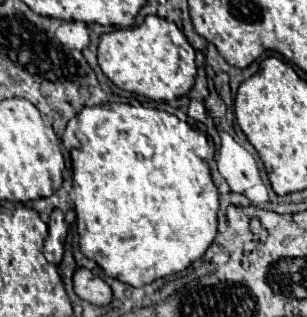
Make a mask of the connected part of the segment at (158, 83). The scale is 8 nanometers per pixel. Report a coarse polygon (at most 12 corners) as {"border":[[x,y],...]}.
{"border":[[159,16],[101,36],[99,66],[121,90],[175,100],[195,50]]}

